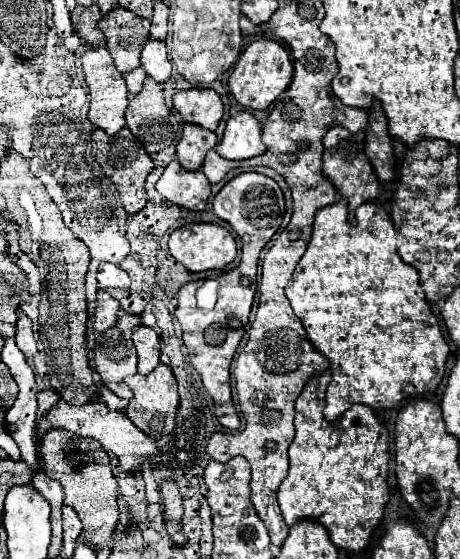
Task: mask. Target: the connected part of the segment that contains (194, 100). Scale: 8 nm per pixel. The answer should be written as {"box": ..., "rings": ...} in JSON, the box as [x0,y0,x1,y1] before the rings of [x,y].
{"box":[173,89,223,131],"rings":[[[185,89],[173,95],[173,107],[183,121],[215,131],[223,117],[223,103],[213,89]]]}

